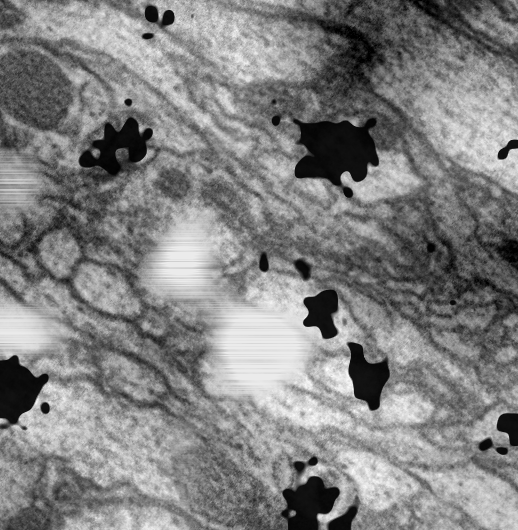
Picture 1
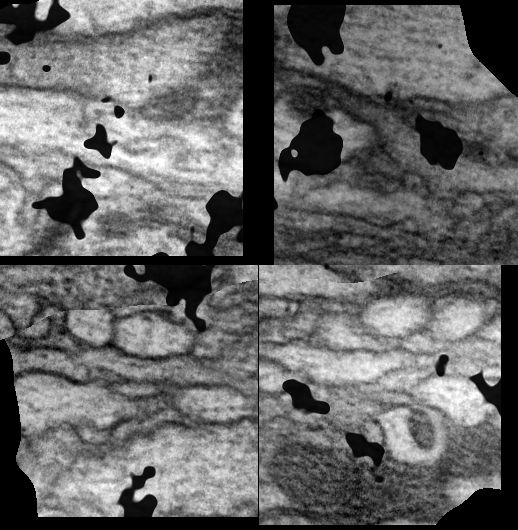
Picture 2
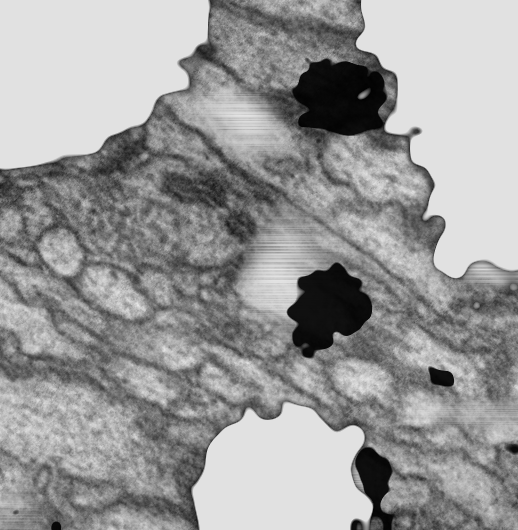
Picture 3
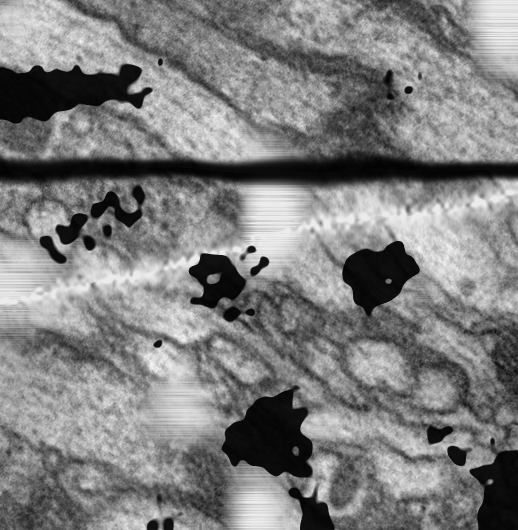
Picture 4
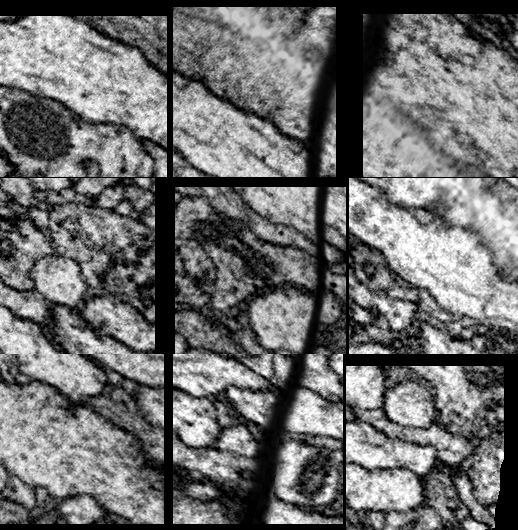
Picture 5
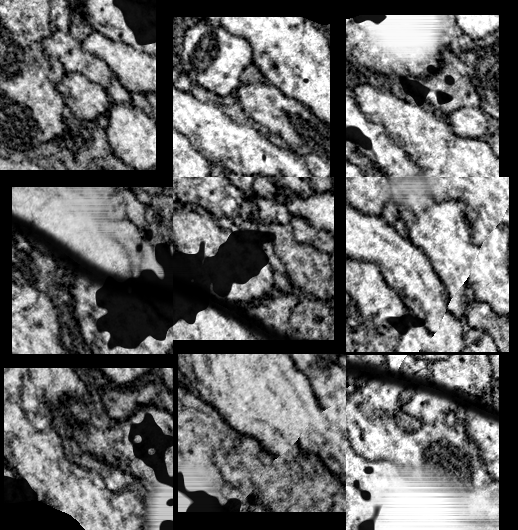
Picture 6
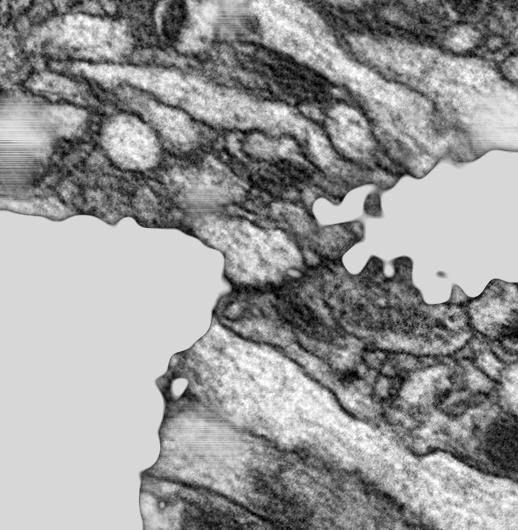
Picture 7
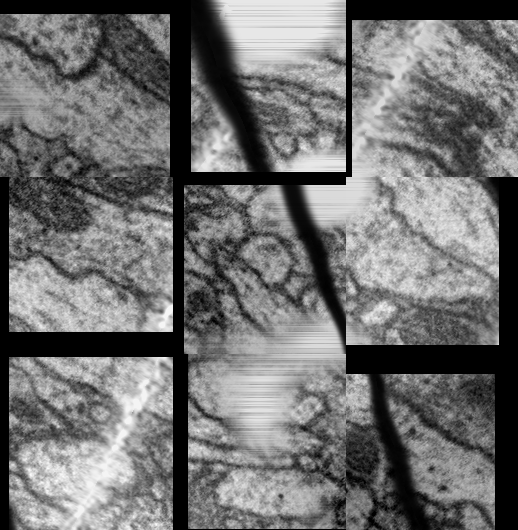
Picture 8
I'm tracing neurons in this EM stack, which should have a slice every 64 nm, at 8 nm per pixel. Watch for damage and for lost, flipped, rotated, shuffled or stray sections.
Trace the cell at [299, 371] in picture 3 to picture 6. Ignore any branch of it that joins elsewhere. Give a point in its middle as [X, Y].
[188, 169]

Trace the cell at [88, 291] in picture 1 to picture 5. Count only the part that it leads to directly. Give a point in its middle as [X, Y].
[110, 317]

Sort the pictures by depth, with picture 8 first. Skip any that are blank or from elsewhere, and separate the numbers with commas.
8, 7, 6, 5, 4, 3, 2, 1

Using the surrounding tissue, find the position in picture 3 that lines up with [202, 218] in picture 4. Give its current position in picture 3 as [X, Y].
[213, 237]

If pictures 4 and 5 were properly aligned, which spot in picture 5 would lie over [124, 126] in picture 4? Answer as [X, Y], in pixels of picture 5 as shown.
[149, 145]

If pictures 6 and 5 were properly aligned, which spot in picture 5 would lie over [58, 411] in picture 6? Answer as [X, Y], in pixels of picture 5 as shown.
[402, 63]

